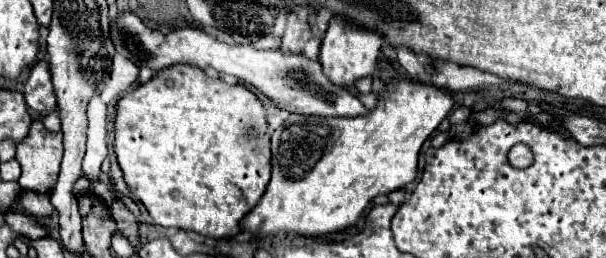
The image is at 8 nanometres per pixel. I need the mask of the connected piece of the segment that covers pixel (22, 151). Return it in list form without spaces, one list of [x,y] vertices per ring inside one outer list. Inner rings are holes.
[[[34,122],[28,138],[18,144],[16,160],[22,166],[18,184],[24,190],[52,192],[62,160],[62,132],[50,134],[42,122]]]

